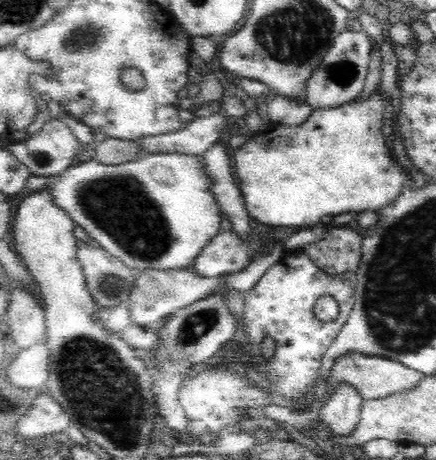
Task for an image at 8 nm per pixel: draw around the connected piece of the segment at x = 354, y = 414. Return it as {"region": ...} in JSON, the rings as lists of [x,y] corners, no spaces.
{"region":[[[340,383],[335,394],[324,404],[320,412],[320,420],[329,425],[332,436],[351,436],[360,422],[361,395],[357,389]]]}

